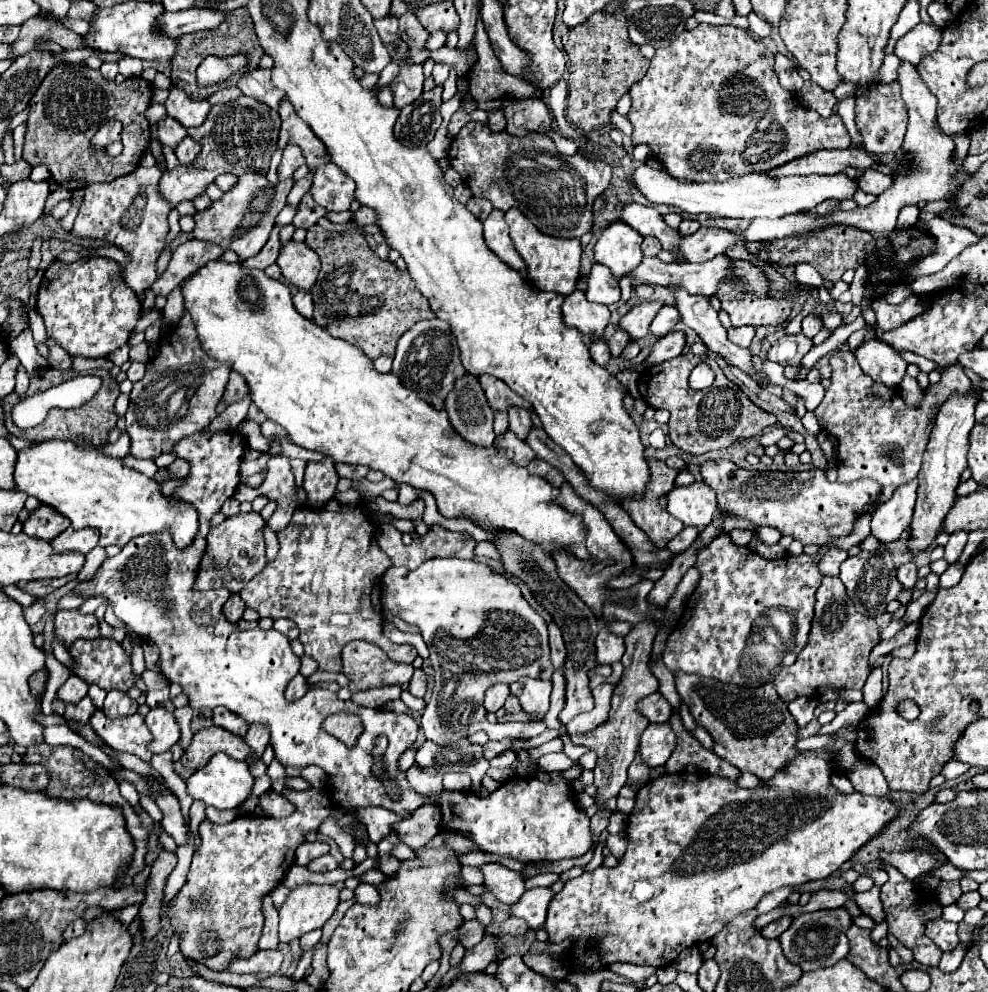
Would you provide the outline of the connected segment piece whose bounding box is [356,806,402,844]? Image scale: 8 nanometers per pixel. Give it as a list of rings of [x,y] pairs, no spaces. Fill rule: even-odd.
[[[368,806],[368,808],[360,808],[356,810],[358,820],[366,824],[370,840],[374,844],[378,844],[382,838],[386,838],[390,834],[390,826],[398,820],[402,820],[400,816],[396,816],[394,812],[380,808],[380,806]]]

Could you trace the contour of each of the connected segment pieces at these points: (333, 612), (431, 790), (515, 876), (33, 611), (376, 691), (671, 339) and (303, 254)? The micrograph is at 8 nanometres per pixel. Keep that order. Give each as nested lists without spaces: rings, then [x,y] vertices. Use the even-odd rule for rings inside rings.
[[[302,506],[296,510],[292,516],[290,524],[280,530],[278,542],[280,542],[280,552],[278,556],[256,576],[248,586],[240,592],[248,608],[254,608],[260,618],[270,616],[272,620],[278,618],[288,618],[294,620],[298,630],[300,630],[300,642],[304,644],[304,652],[312,656],[318,664],[320,670],[326,672],[340,672],[342,658],[340,652],[344,644],[352,640],[366,640],[374,642],[394,660],[402,664],[412,664],[414,658],[418,656],[414,646],[410,644],[394,644],[382,634],[382,574],[390,568],[390,558],[380,550],[376,542],[376,526],[366,518],[366,510],[360,506],[342,506],[340,512],[320,512],[310,510]]]
[[[414,762],[408,772],[406,772],[406,778],[410,782],[410,786],[422,794],[422,796],[428,796],[428,798],[436,798],[444,788],[442,788],[442,772],[438,774],[428,774],[424,770],[420,770],[420,766]]]
[[[484,864],[480,870],[486,878],[486,888],[504,904],[516,904],[526,892],[524,876],[520,872],[508,870],[500,864]]]
[[[36,600],[30,608],[24,610],[24,616],[26,616],[26,620],[28,620],[30,626],[32,626],[32,624],[36,624],[36,622],[42,618],[44,612],[46,612],[46,608],[44,608],[44,600]]]
[[[392,684],[392,686],[380,686],[380,688],[372,688],[372,690],[364,690],[364,692],[354,692],[352,700],[360,702],[362,706],[368,708],[376,708],[382,706],[390,700],[398,700],[402,694],[402,686],[400,684]]]
[[[670,332],[670,334],[662,336],[652,346],[652,350],[646,358],[646,366],[656,366],[656,364],[676,358],[682,354],[682,348],[684,348],[684,334],[682,332]]]
[[[286,242],[280,248],[280,256],[276,264],[282,270],[282,276],[298,288],[310,290],[312,282],[316,282],[316,274],[320,270],[320,260],[314,250],[310,250],[304,242]]]

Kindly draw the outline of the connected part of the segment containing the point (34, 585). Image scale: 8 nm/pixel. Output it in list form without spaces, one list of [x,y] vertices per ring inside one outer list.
[[[56,578],[56,580],[52,580],[52,582],[20,582],[18,586],[20,586],[22,590],[26,590],[26,592],[30,592],[30,594],[36,596],[36,598],[44,598],[46,594],[50,594],[52,590],[56,590],[56,588],[64,586],[64,584],[66,584],[64,578]]]

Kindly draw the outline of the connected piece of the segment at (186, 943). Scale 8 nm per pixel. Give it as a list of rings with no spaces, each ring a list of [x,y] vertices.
[[[308,788],[304,792],[284,790],[290,796],[296,812],[288,818],[236,818],[228,824],[212,824],[204,820],[200,824],[202,846],[192,858],[192,866],[188,872],[188,880],[178,892],[178,896],[168,906],[168,916],[174,930],[182,932],[180,936],[180,952],[198,960],[214,972],[222,972],[228,968],[232,958],[250,958],[258,950],[258,940],[264,926],[262,916],[262,898],[272,892],[284,878],[284,872],[294,864],[294,850],[304,842],[308,832],[318,832],[322,820],[332,812],[332,800],[324,788]]]

